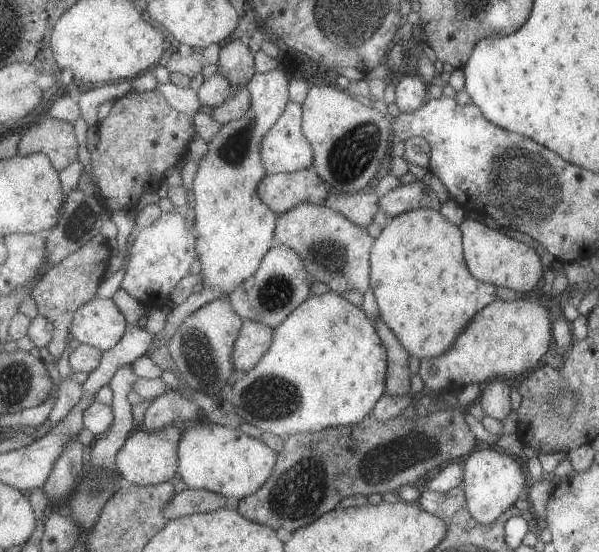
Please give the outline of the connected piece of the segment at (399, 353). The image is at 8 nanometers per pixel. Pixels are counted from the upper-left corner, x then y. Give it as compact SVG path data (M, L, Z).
M380 319L375 325L376 331L387 349L387 378L385 391L391 396L413 395L410 389L409 353L399 342L396 334Z

